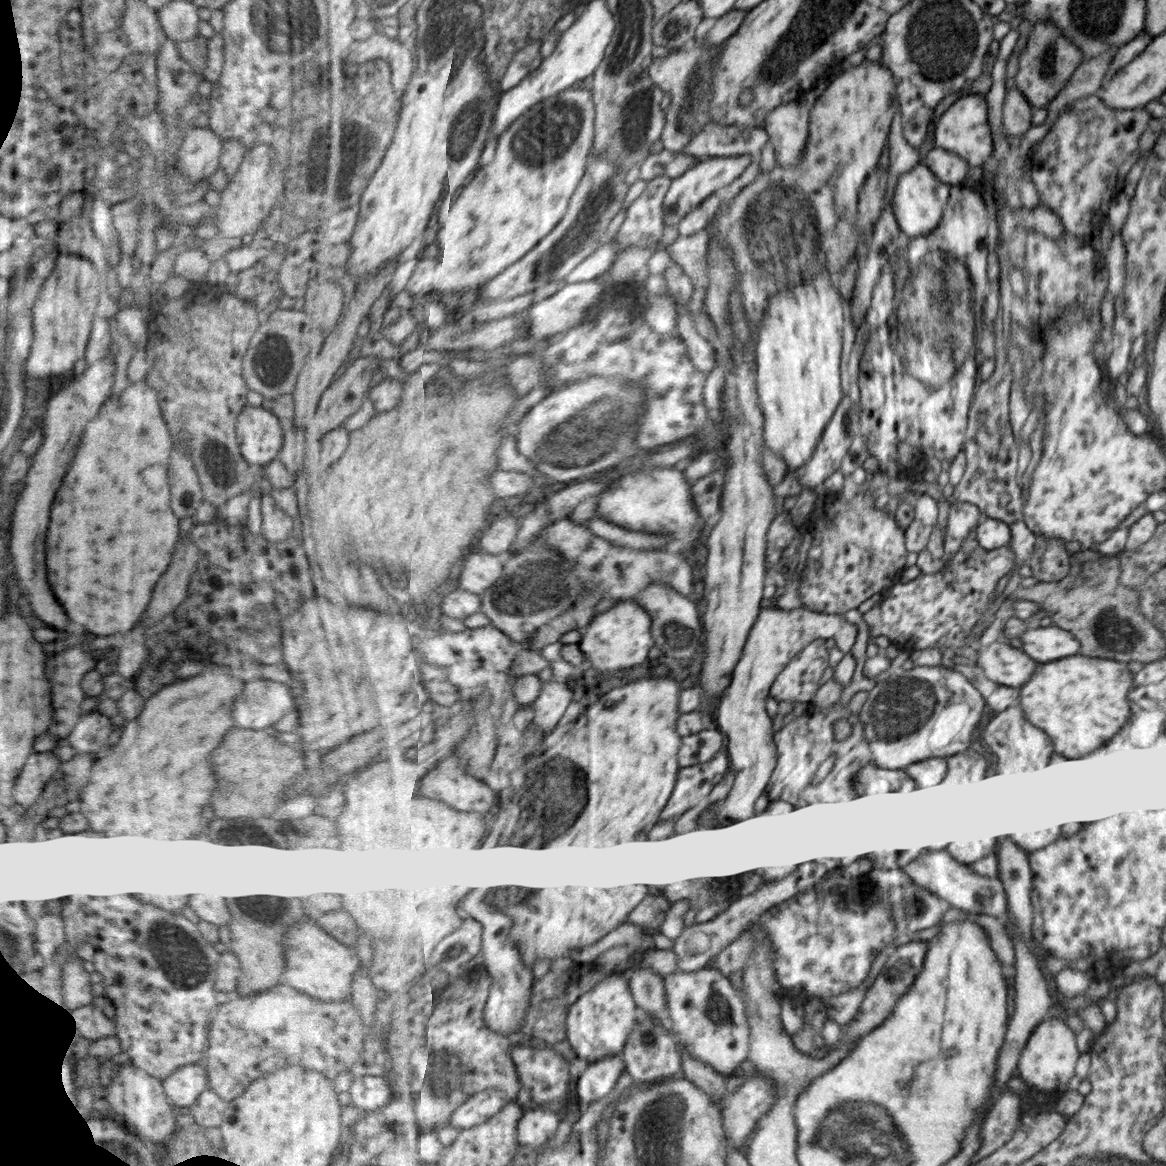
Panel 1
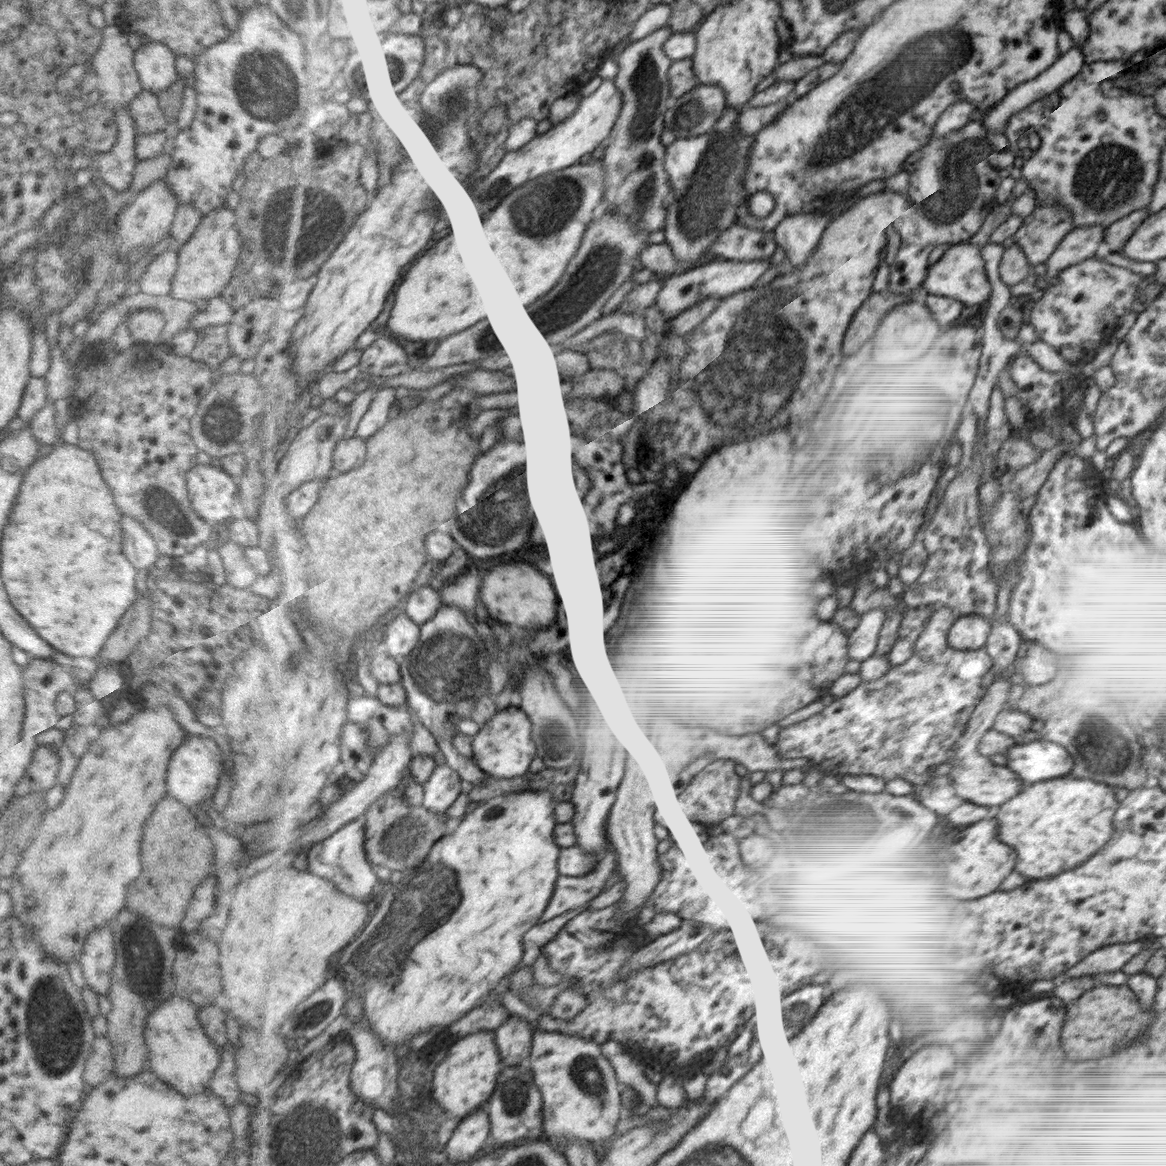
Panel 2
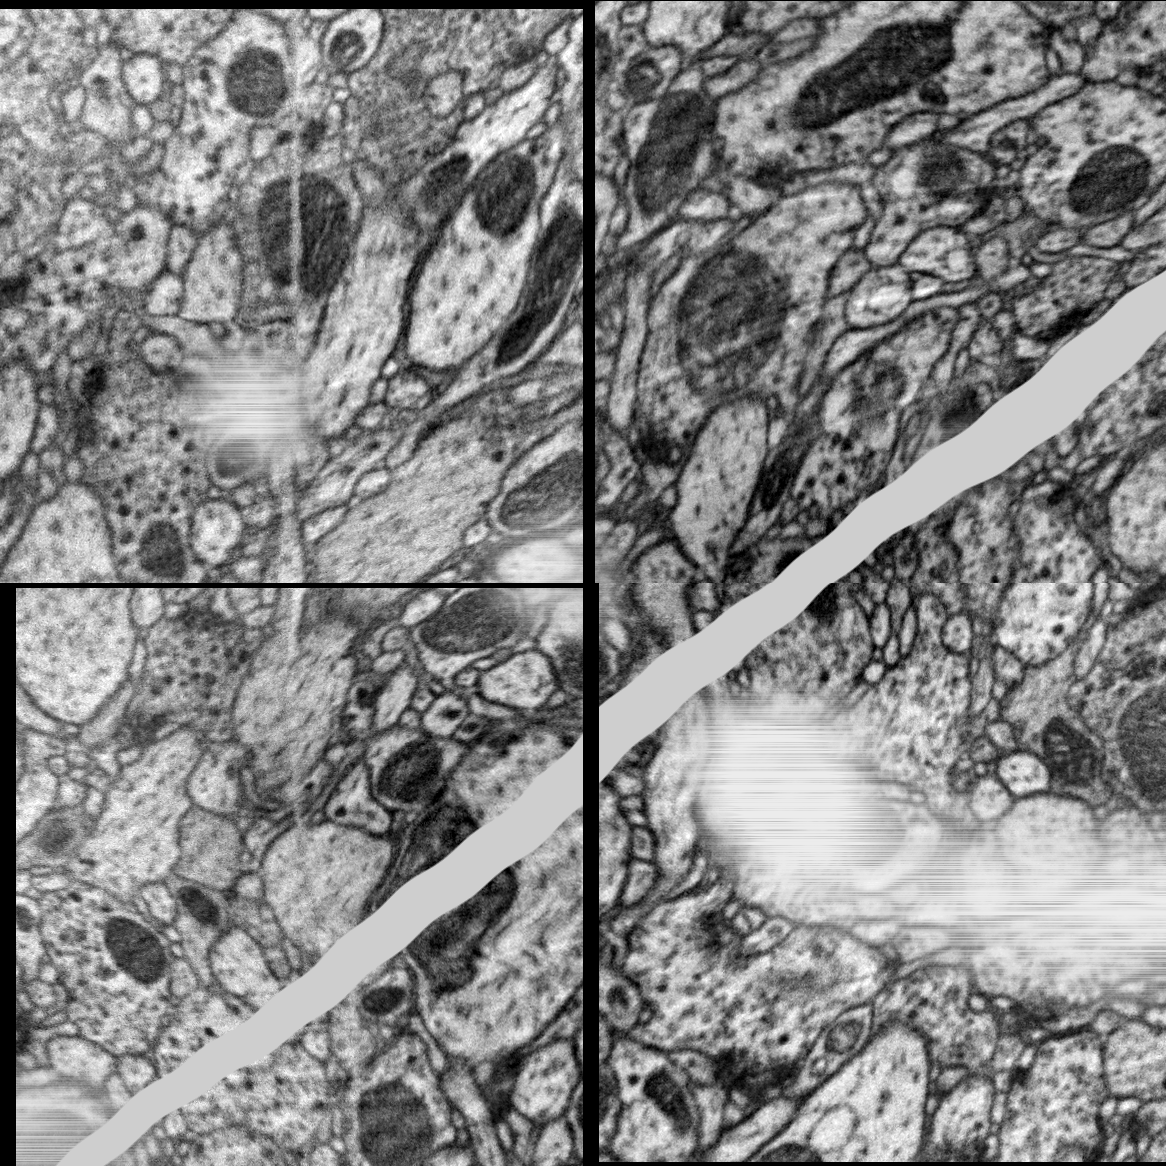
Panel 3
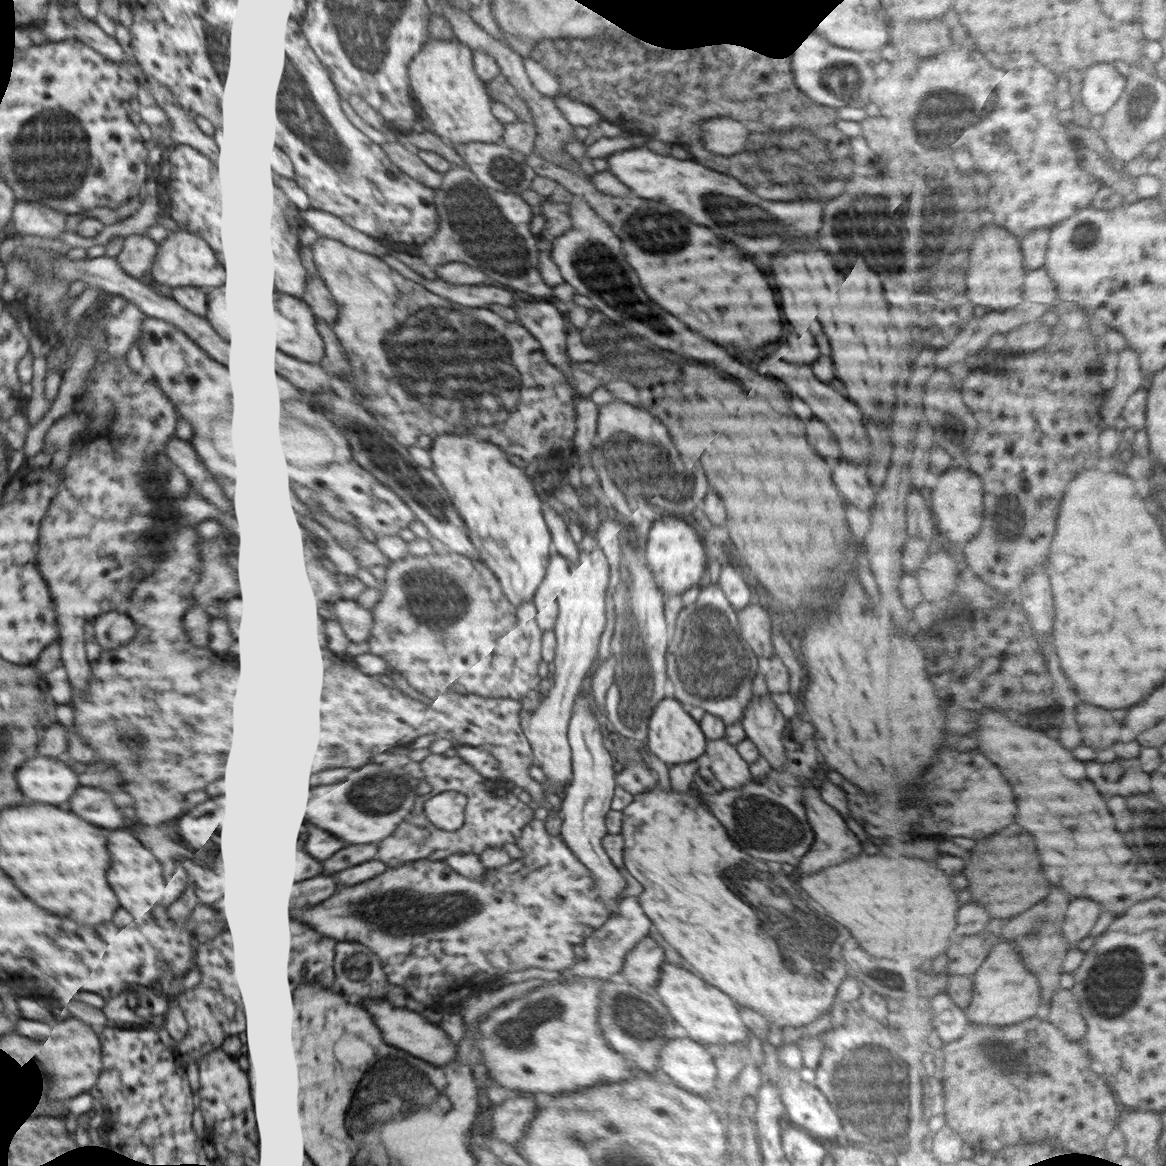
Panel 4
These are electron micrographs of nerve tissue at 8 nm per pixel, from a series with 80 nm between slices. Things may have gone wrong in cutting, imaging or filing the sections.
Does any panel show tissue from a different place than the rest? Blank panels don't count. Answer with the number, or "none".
none

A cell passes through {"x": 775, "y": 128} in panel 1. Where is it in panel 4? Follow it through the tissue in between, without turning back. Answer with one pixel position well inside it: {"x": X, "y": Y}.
{"x": 484, "y": 228}

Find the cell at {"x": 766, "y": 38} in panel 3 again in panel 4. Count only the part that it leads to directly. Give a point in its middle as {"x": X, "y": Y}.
{"x": 424, "y": 141}

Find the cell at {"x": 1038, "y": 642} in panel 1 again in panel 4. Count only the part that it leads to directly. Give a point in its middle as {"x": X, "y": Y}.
{"x": 45, "y": 782}

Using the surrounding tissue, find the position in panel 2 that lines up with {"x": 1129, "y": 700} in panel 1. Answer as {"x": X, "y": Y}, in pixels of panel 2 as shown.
{"x": 1108, "y": 822}

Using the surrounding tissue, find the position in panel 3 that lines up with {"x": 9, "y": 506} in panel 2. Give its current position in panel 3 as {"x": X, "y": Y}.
{"x": 8, "y": 556}

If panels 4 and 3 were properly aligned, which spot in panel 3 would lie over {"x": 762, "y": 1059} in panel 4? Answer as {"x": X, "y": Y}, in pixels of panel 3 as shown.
{"x": 498, "y": 1123}

